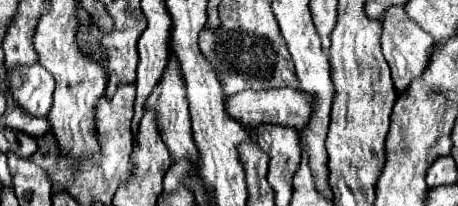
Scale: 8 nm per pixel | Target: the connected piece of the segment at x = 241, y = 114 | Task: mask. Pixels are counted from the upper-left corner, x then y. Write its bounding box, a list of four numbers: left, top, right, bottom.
[225,87,315,131]

